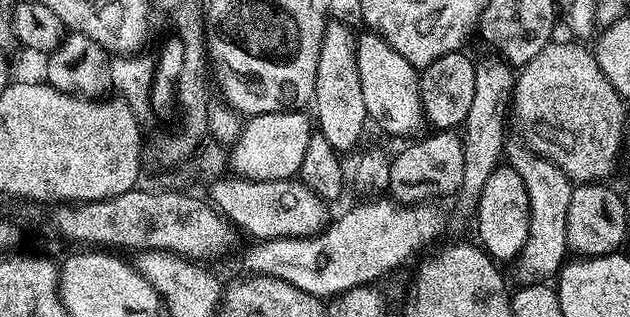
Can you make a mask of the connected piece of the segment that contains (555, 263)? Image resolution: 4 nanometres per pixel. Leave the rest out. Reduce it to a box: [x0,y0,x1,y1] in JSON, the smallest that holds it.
[506,140,573,281]

